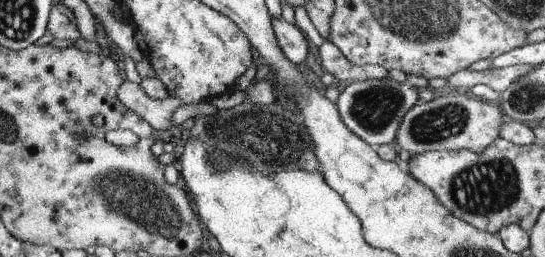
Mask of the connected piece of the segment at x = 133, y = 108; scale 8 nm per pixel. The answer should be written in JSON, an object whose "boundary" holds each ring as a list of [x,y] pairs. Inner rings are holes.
{"boundary":[[[122,81],[115,95],[121,106],[139,119],[145,121],[155,131],[164,131],[169,128],[169,118],[180,102],[168,96],[165,100],[156,101],[143,92],[139,84]]]}

